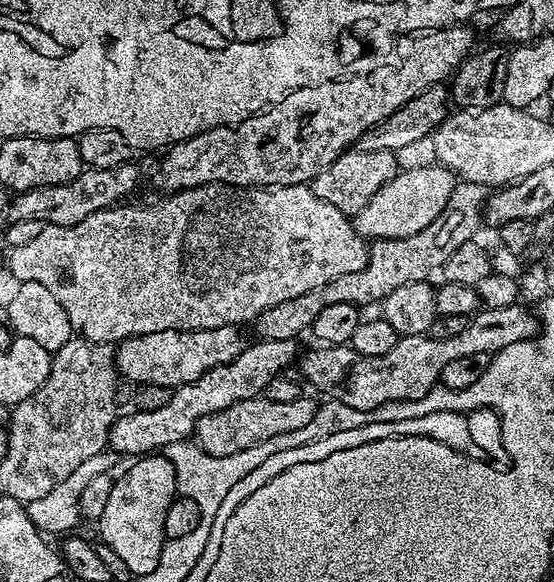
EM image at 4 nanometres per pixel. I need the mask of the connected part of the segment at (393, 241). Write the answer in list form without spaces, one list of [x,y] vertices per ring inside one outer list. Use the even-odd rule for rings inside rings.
[[[465,180],[457,183],[454,194],[450,196],[450,202],[446,204],[446,210],[426,226],[426,230],[418,230],[418,234],[410,234],[410,238],[386,238],[385,240],[372,240],[368,249],[368,264],[362,270],[354,270],[354,274],[342,274],[342,278],[334,278],[334,282],[326,282],[326,286],[314,286],[314,290],[306,290],[306,294],[298,294],[298,298],[286,298],[286,302],[278,302],[278,306],[270,306],[270,310],[262,310],[254,321],[256,336],[262,340],[296,340],[300,335],[307,333],[312,327],[314,318],[326,306],[335,306],[338,302],[350,302],[357,306],[364,304],[379,305],[390,294],[390,290],[398,290],[398,286],[406,286],[406,282],[418,282],[428,280],[431,272],[439,273],[444,267],[446,258],[458,250],[466,242],[477,239],[476,231],[482,228],[484,206],[488,202],[489,189],[478,182]]]

